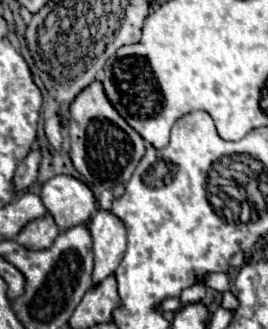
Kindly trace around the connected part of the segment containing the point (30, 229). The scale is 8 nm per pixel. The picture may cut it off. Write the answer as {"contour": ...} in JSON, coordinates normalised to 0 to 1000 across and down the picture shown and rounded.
{"contour":[[[175,653],[160,666],[138,666],[123,678],[108,678],[71,714],[63,714],[63,739],[86,745],[108,763],[153,763],[153,757],[183,757],[205,733],[205,720],[220,714],[220,690],[205,684],[198,660]]]}

